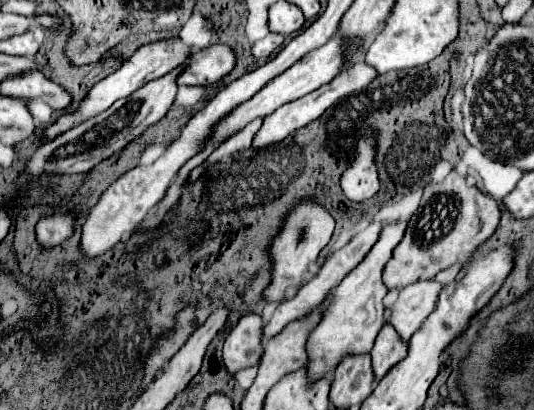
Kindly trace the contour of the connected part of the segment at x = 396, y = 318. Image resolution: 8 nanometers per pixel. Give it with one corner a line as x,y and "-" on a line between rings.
415,282
401,290
395,304
389,308
387,322
395,328
397,336
407,342
411,334
421,326
423,318
433,312
437,302
437,294
441,290
441,282

